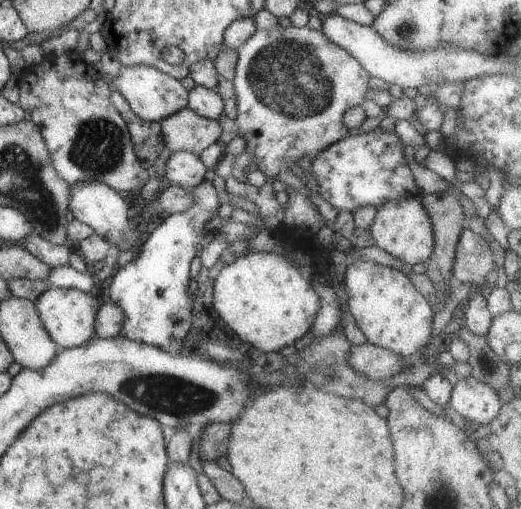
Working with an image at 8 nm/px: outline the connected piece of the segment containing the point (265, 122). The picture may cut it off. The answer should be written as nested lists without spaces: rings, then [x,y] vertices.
[[[305,25],[278,26],[274,30],[258,29],[240,48],[237,50],[237,63],[235,64],[235,75],[232,80],[237,96],[238,114],[235,118],[236,124],[240,127],[241,137],[246,141],[246,151],[250,151],[257,161],[257,169],[268,178],[278,179],[280,170],[290,170],[288,166],[292,162],[298,162],[300,158],[308,156],[311,161],[318,153],[326,150],[330,145],[349,135],[350,129],[344,124],[343,118],[346,110],[357,107],[365,101],[364,94],[368,88],[368,80],[371,74],[352,56],[347,50],[340,48],[337,44],[330,42],[320,30]]]

